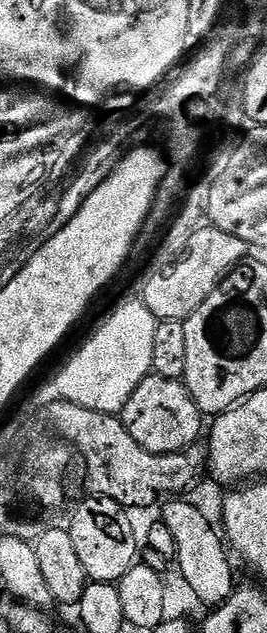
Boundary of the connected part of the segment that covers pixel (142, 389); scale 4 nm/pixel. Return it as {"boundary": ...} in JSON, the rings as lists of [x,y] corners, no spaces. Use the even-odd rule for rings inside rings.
{"boundary":[[[148,375],[129,395],[121,418],[126,431],[151,453],[181,453],[200,440],[199,432],[204,432],[205,417],[200,413],[197,403],[191,397],[183,381],[174,381],[164,377]],[[204,421],[204,425],[203,425]]]}

